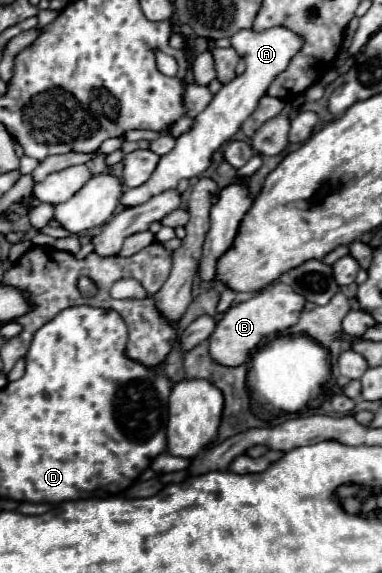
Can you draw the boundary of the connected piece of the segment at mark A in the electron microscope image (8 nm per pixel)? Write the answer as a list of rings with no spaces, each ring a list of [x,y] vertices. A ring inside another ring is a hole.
[[[273,27],[261,33],[255,33],[253,29],[243,29],[241,33],[235,33],[231,37],[231,47],[237,51],[237,55],[245,61],[247,69],[243,75],[235,77],[231,83],[223,85],[215,97],[211,99],[211,103],[195,117],[191,129],[183,135],[177,137],[175,147],[165,153],[157,165],[157,169],[153,171],[153,175],[147,179],[147,183],[127,189],[121,197],[121,205],[123,207],[135,207],[141,205],[145,201],[149,201],[151,197],[167,191],[167,189],[175,189],[179,179],[191,179],[201,175],[209,165],[211,165],[211,155],[225,143],[231,141],[233,135],[237,133],[237,129],[241,127],[241,123],[255,111],[259,99],[265,95],[269,83],[281,73],[285,71],[285,67],[289,65],[291,57],[301,49],[303,41],[301,37],[297,37],[295,33],[291,33],[285,27]]]

